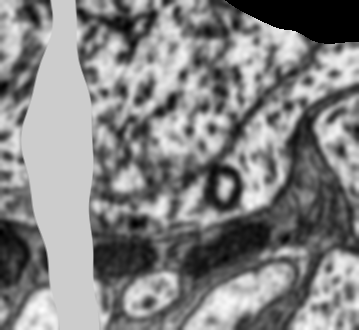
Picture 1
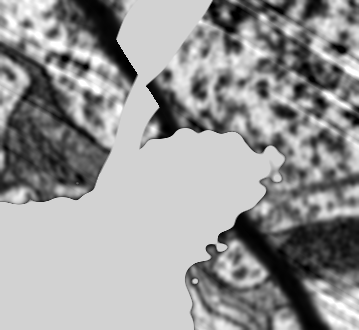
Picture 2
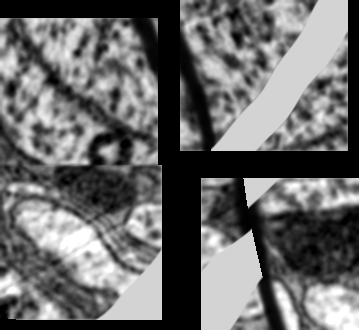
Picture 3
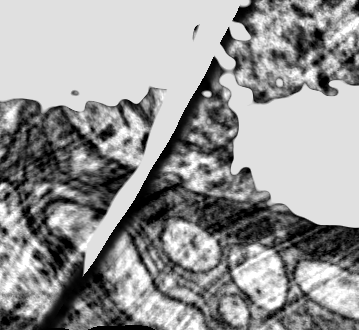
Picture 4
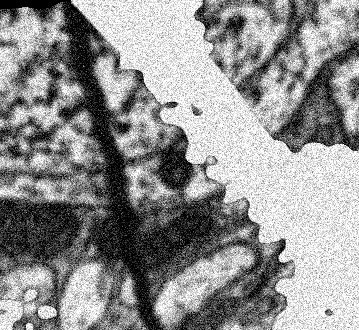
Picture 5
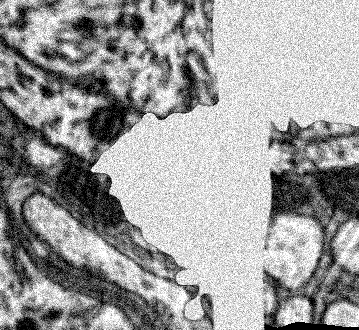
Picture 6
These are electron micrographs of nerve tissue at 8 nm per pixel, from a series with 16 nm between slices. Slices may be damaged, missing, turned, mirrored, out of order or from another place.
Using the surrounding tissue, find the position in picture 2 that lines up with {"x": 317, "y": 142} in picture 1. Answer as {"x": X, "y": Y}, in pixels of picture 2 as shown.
{"x": 23, "y": 94}

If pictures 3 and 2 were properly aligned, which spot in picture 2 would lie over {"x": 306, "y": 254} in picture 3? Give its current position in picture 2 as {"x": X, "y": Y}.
{"x": 299, "y": 257}

